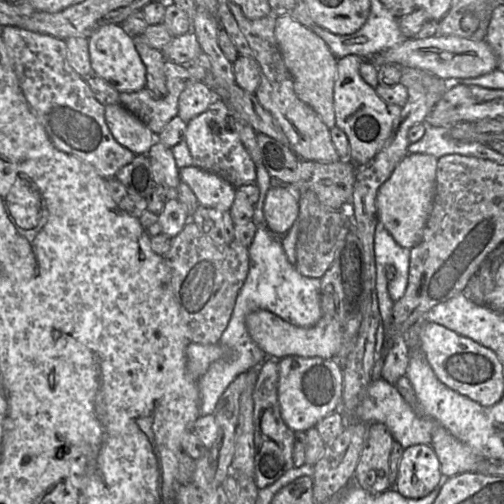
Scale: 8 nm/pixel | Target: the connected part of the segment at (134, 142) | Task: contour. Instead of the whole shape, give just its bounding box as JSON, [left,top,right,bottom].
[105,104,156,155]

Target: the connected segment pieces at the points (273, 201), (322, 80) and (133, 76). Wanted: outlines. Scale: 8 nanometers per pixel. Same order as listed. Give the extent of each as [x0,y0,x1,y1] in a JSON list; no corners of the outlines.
[[263,187,299,236],[275,15,338,129],[87,24,146,93]]

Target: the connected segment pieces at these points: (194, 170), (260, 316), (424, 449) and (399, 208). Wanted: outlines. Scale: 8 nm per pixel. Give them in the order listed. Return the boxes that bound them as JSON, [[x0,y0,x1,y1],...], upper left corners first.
[[179,166,236,210],[246,309,343,360],[394,444,442,498],[376,154,437,249]]

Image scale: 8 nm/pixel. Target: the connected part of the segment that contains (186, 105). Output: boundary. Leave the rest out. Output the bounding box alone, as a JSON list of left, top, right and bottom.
[178,81,219,123]

